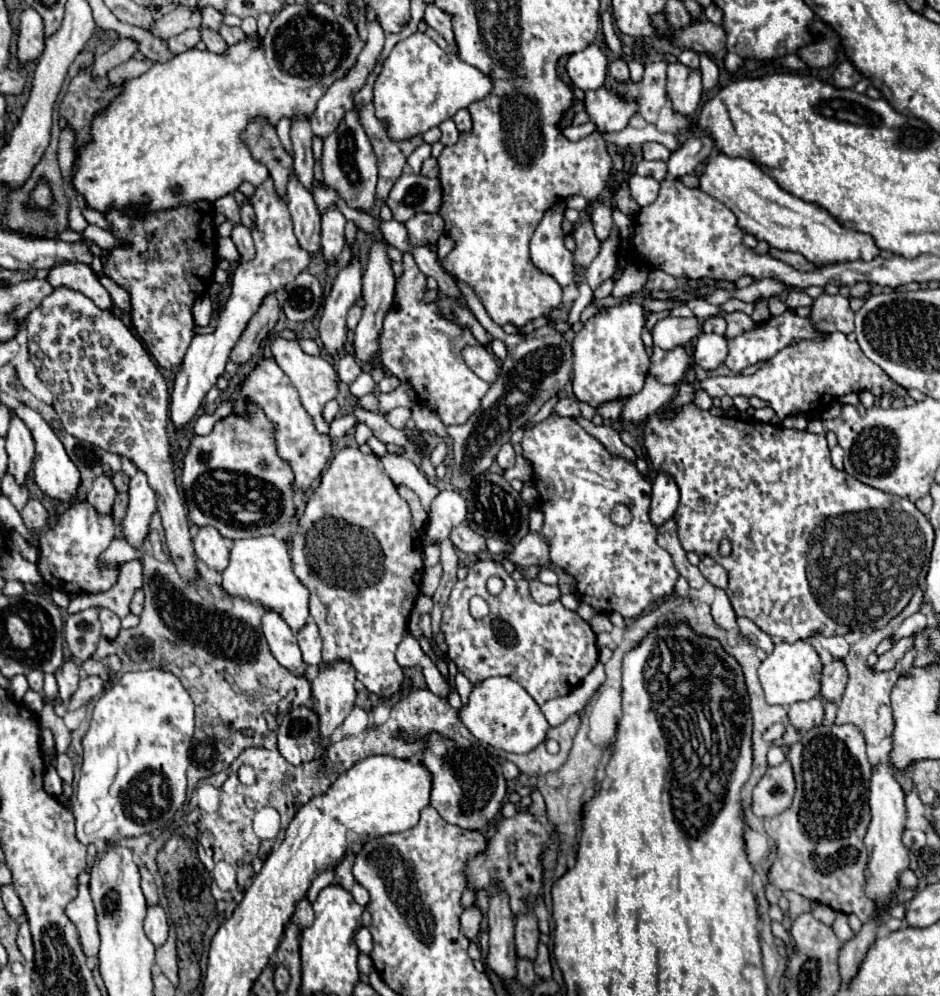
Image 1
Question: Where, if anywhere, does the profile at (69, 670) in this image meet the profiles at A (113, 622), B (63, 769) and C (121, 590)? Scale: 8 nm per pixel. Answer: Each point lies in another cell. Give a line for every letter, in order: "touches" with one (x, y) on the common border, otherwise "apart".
A: apart
B: apart
C: apart

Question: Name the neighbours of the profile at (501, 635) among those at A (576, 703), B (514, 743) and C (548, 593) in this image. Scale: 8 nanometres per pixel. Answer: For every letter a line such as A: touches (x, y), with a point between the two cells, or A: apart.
A: touches (573, 688)
B: touches (513, 681)
C: touches (536, 601)

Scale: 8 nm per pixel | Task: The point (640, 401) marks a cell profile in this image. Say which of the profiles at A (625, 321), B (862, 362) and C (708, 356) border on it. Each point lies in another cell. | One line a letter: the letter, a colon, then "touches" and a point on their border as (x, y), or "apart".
A: touches (640, 389)
B: touches (673, 396)
C: apart

